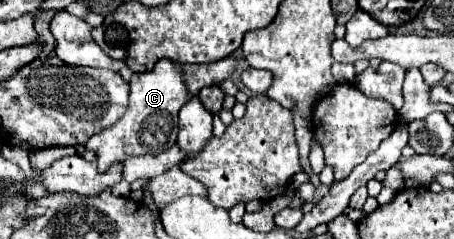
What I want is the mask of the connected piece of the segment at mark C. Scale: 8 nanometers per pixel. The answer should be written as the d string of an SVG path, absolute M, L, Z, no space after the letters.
M161 59L151 71L135 73L129 81L129 109L127 113L111 127L87 141L87 149L95 151L99 173L107 171L113 163L123 163L125 157L133 155L159 155L175 145L177 139L177 113L185 101L189 101L189 91L185 89L181 65Z

